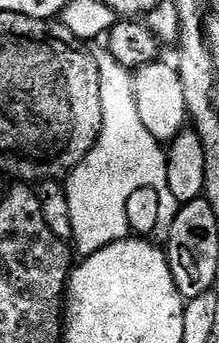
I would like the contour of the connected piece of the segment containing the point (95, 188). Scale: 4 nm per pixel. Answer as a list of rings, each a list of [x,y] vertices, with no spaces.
[[[99,51],[93,53],[93,58],[95,63],[99,67],[99,95],[103,95],[103,127],[100,129],[100,137],[96,141],[96,147],[92,149],[84,159],[73,168],[72,173],[68,174],[67,184],[64,186],[67,203],[69,203],[69,213],[71,215],[71,227],[73,228],[72,240],[82,241],[83,244],[92,246],[93,249],[102,249],[111,244],[112,241],[123,241],[126,237],[130,236],[131,226],[127,223],[127,199],[131,197],[132,192],[137,191],[141,187],[154,186],[155,179],[153,175],[157,177],[163,177],[166,173],[166,163],[168,161],[166,150],[162,145],[162,142],[159,142],[150,131],[145,127],[141,119],[139,119],[138,108],[135,103],[135,95],[133,94],[133,77],[129,75],[121,75],[125,77],[117,77],[119,74],[119,66],[117,60],[115,60],[107,51]]]

